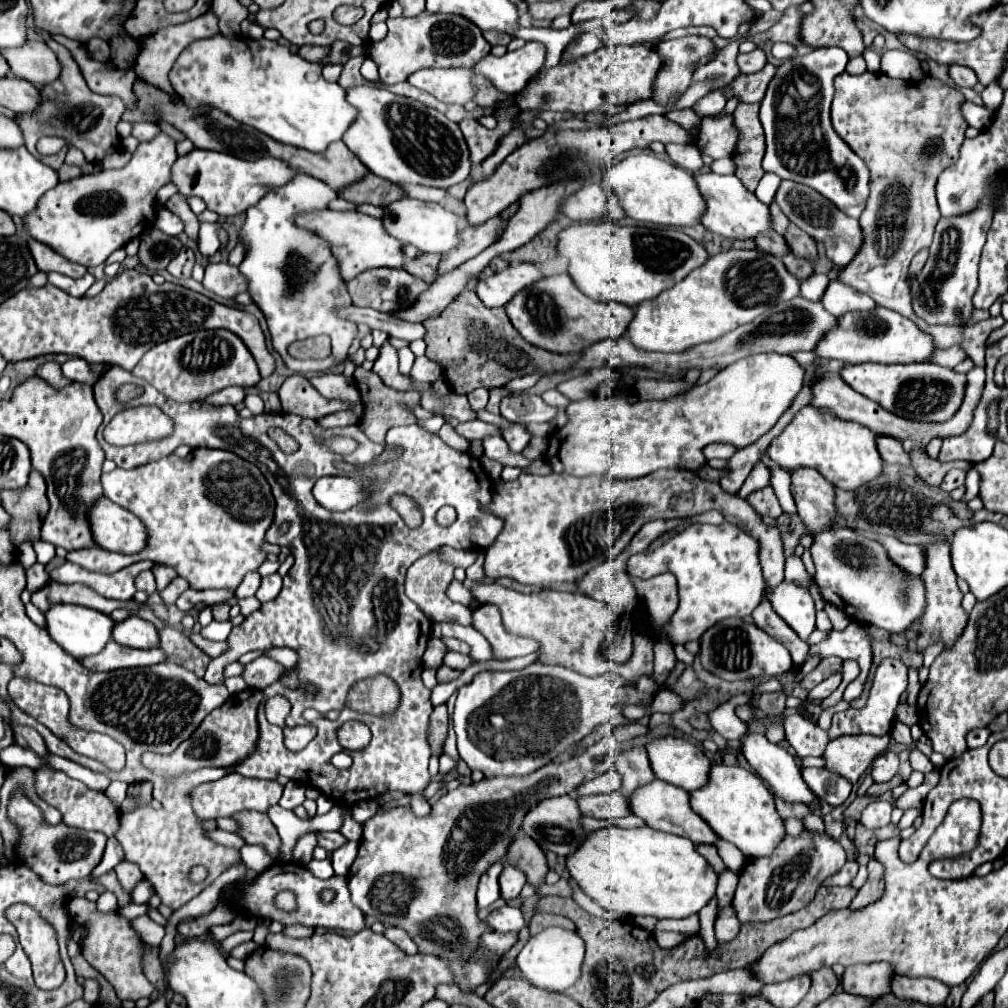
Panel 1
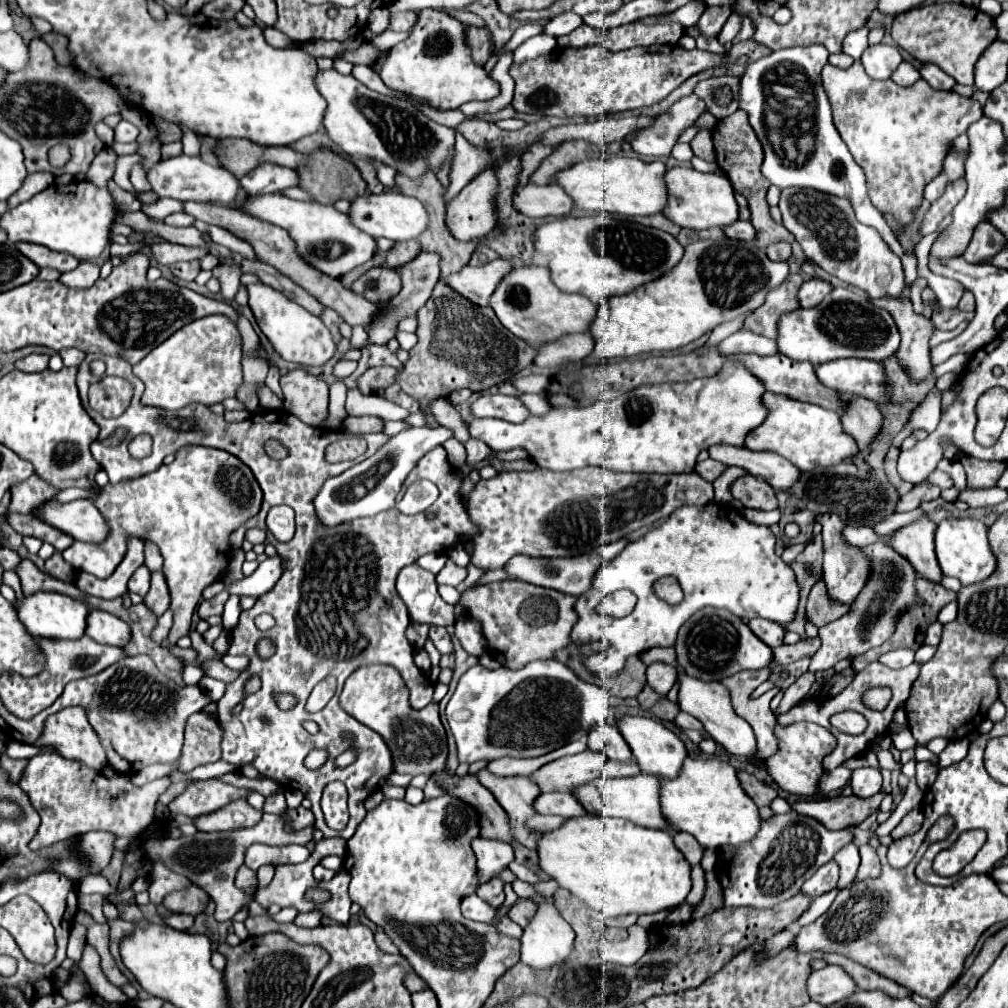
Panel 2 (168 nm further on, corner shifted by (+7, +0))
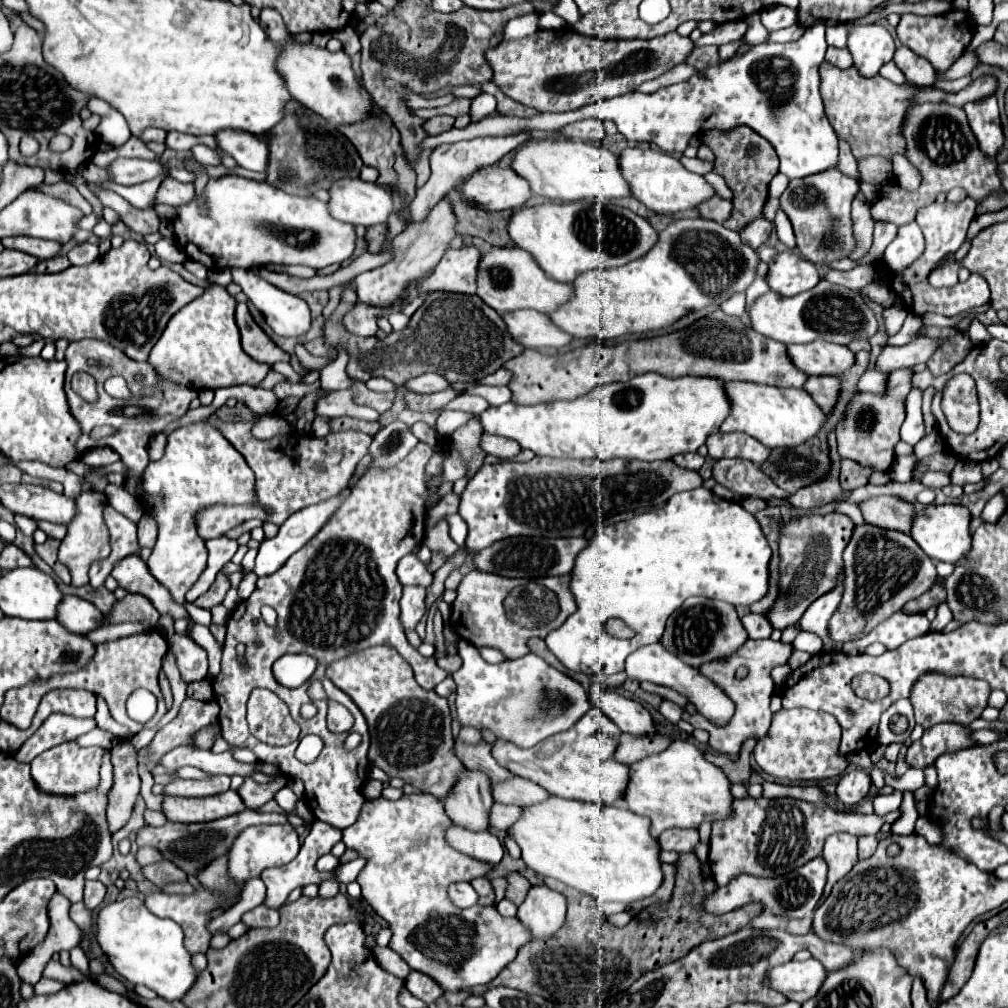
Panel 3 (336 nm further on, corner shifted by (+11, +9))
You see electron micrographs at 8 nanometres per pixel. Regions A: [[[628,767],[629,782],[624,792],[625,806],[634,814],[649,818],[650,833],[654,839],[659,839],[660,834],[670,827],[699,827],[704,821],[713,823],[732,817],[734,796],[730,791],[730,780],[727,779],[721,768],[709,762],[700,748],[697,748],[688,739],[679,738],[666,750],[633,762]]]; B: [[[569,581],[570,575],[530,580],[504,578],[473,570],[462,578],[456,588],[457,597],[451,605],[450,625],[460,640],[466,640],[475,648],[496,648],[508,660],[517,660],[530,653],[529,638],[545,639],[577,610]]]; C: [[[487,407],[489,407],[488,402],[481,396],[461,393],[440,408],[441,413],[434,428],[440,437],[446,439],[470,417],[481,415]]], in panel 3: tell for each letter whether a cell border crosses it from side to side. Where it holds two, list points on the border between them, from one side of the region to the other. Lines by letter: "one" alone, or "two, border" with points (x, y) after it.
A: one
B: one
C: two, border (441, 411), (461, 410), (474, 415)

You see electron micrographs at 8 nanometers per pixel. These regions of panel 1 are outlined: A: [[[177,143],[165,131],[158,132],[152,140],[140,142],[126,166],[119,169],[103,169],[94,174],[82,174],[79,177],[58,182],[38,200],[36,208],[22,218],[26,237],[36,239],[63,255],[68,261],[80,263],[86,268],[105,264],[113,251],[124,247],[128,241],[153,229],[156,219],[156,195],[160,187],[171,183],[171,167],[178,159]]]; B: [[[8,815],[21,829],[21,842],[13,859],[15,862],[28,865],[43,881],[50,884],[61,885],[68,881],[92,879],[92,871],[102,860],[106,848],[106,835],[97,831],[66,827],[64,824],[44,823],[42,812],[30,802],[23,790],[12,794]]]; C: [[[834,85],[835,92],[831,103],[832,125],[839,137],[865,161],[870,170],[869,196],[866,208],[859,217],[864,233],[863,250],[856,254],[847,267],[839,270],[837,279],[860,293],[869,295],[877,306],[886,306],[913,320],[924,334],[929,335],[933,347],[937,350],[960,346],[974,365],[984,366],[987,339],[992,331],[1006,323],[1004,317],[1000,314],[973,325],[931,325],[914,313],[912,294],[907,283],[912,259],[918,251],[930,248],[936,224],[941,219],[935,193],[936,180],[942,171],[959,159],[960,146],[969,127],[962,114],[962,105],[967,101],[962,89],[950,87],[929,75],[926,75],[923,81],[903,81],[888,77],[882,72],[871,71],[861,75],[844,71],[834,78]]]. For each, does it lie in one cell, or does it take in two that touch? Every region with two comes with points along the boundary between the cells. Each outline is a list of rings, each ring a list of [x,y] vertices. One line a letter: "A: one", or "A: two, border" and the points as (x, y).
A: one
B: one
C: one

